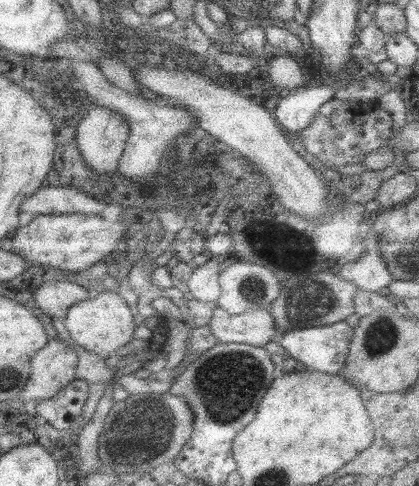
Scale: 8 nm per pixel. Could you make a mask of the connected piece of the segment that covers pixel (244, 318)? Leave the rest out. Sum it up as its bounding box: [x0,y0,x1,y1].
[207,307,279,347]

